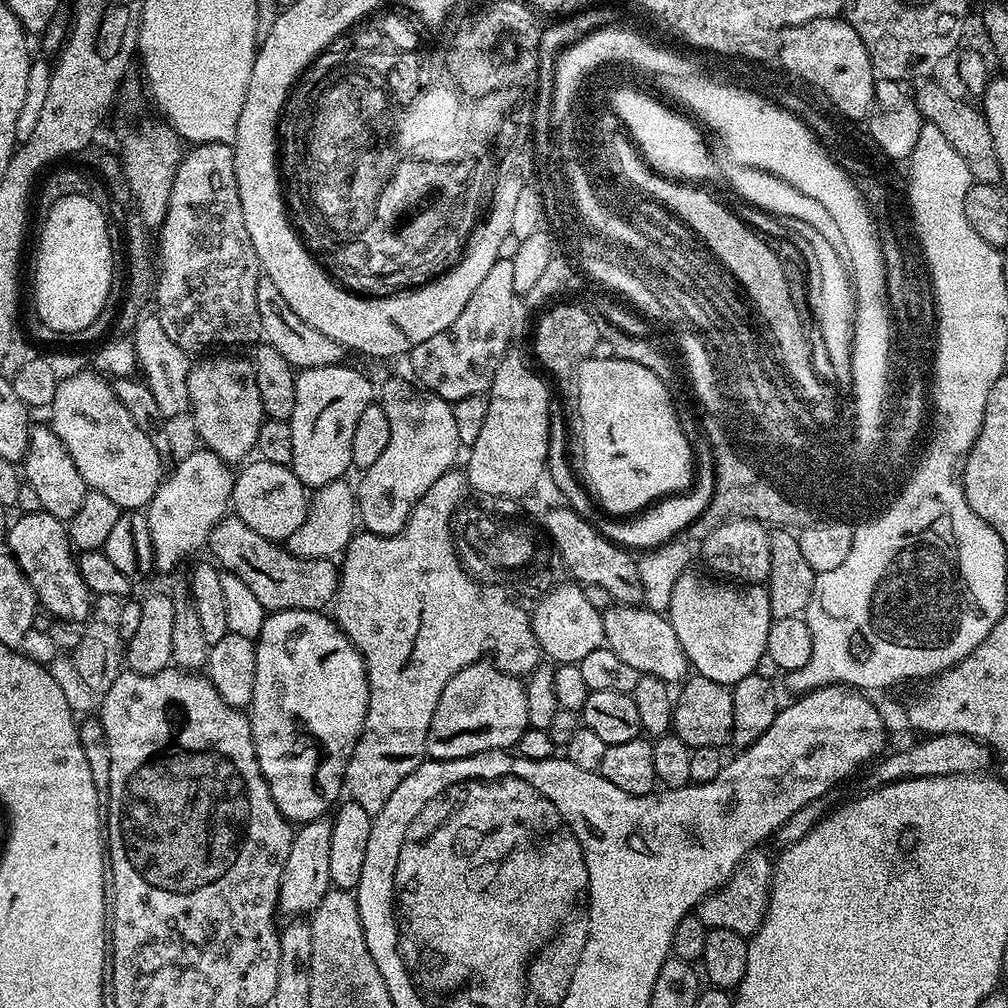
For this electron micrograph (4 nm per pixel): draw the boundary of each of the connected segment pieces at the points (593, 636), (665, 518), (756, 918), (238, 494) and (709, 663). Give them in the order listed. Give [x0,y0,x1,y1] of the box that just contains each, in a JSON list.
[[530,583,605,665],[550,411,716,550],[694,850,772,938],[231,458,309,542],[666,570,774,686]]

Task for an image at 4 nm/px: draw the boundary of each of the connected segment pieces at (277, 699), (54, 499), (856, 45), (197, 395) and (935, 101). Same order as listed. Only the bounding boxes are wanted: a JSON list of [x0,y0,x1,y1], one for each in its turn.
[[250,610,366,826],[22,423,90,522],[778,16,876,121],[188,354,266,466],[914,82,1000,184]]

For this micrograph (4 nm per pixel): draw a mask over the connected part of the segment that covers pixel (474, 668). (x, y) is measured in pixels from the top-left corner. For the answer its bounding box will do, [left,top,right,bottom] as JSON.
[428,659,529,762]

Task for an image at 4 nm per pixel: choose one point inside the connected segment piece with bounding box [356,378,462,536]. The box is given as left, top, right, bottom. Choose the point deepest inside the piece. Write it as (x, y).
(424, 444)

